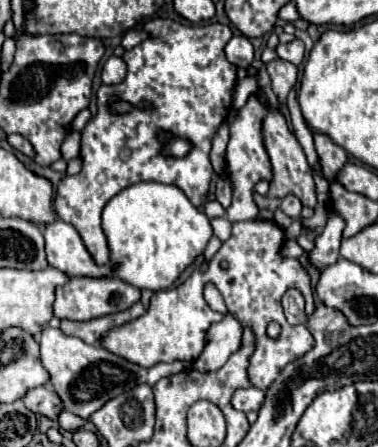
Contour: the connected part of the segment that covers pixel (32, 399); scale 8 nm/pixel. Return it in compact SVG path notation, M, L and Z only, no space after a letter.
M49 387L29 389L29 393L25 393L25 397L23 397L23 403L33 413L41 413L49 419L57 419L57 413L59 413L59 407L61 407L59 397Z

